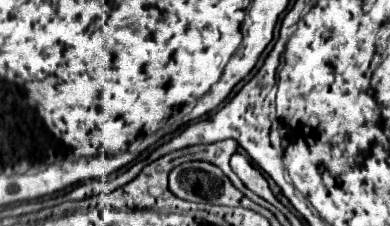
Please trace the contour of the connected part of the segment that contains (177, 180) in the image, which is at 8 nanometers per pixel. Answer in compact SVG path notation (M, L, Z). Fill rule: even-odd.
M184 162L176 166L170 172L170 192L188 202L250 208L250 200L210 162Z

